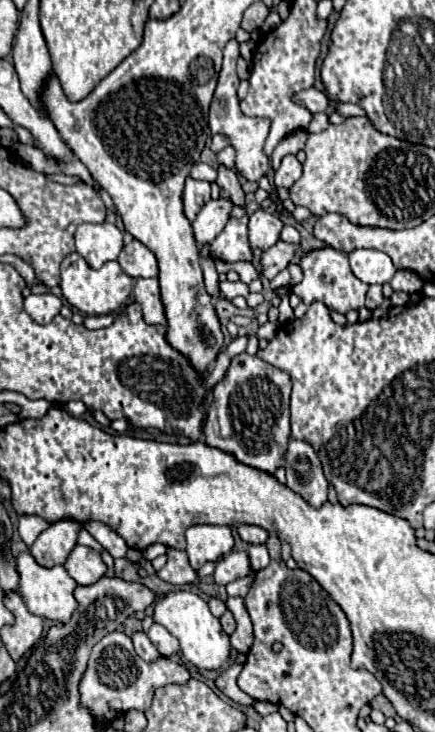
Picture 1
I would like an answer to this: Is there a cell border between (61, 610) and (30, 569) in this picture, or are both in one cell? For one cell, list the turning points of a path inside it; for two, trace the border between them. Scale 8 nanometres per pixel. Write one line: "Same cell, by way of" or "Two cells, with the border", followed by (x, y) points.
Same cell, by way of (61, 596)

